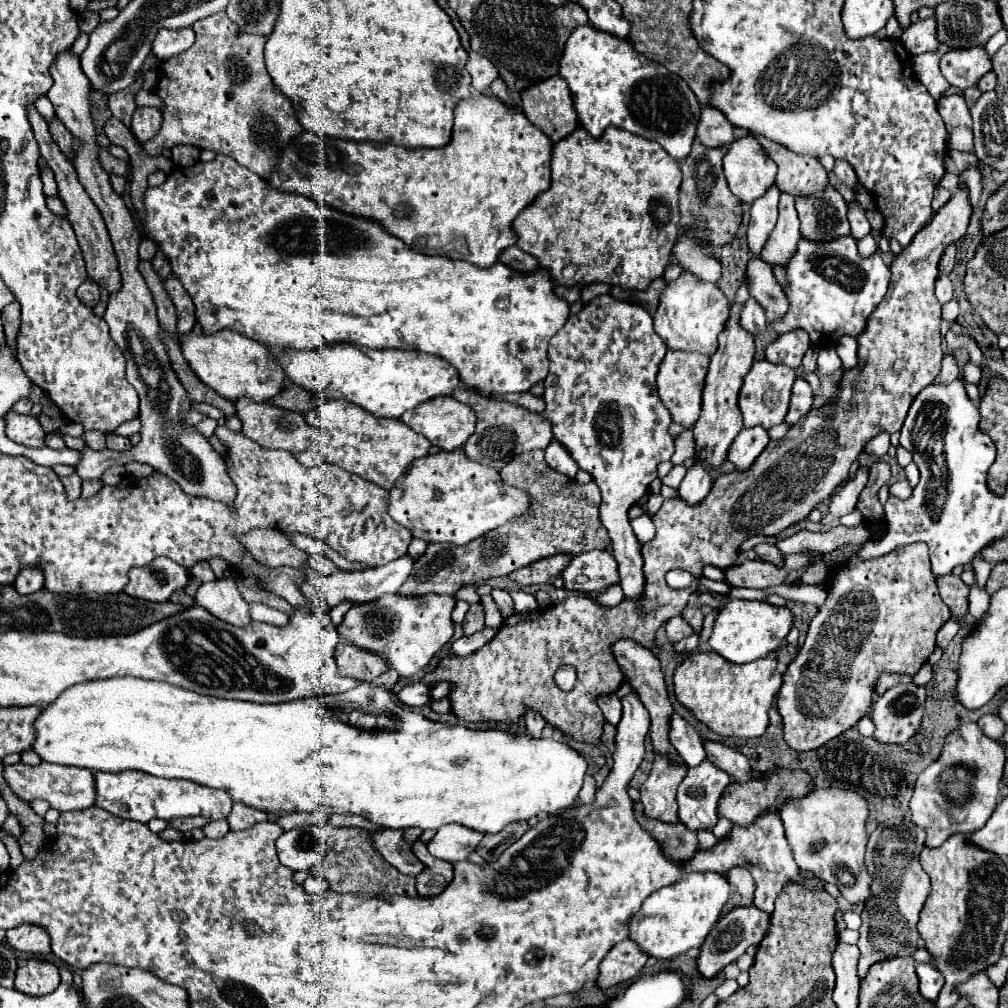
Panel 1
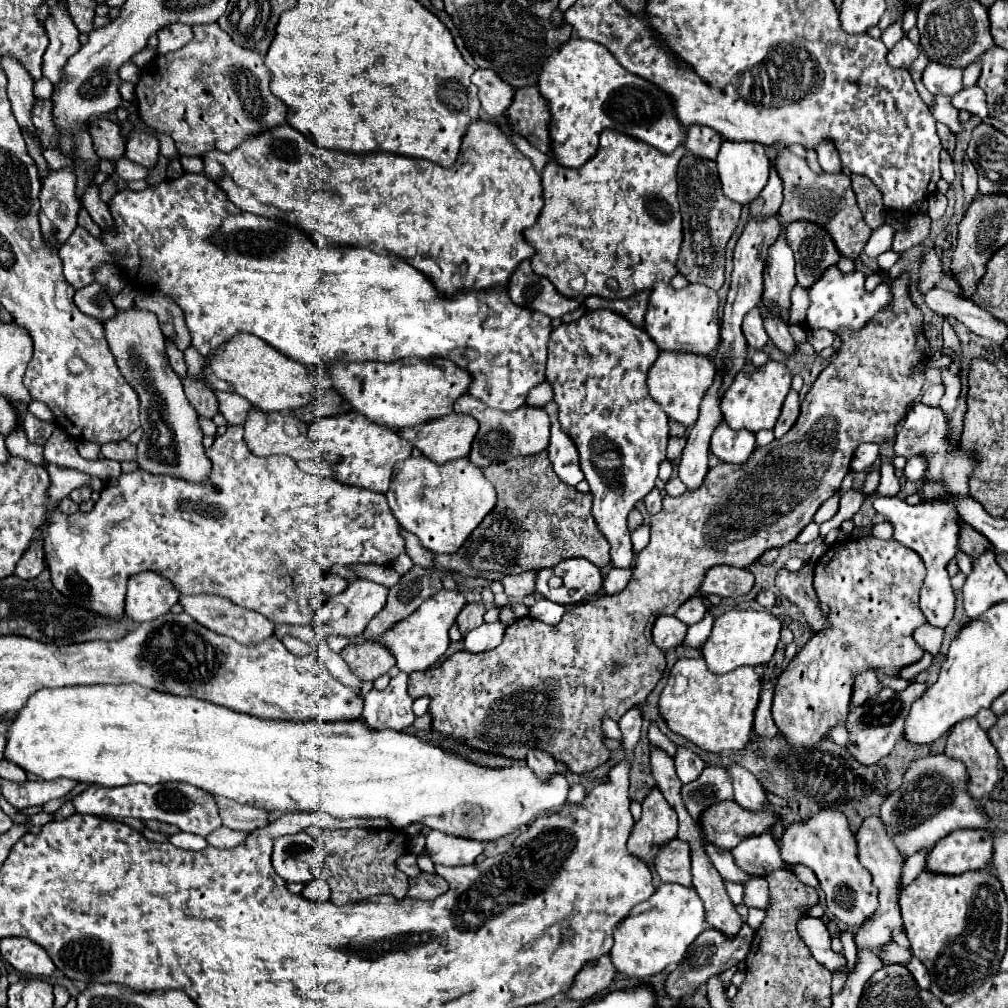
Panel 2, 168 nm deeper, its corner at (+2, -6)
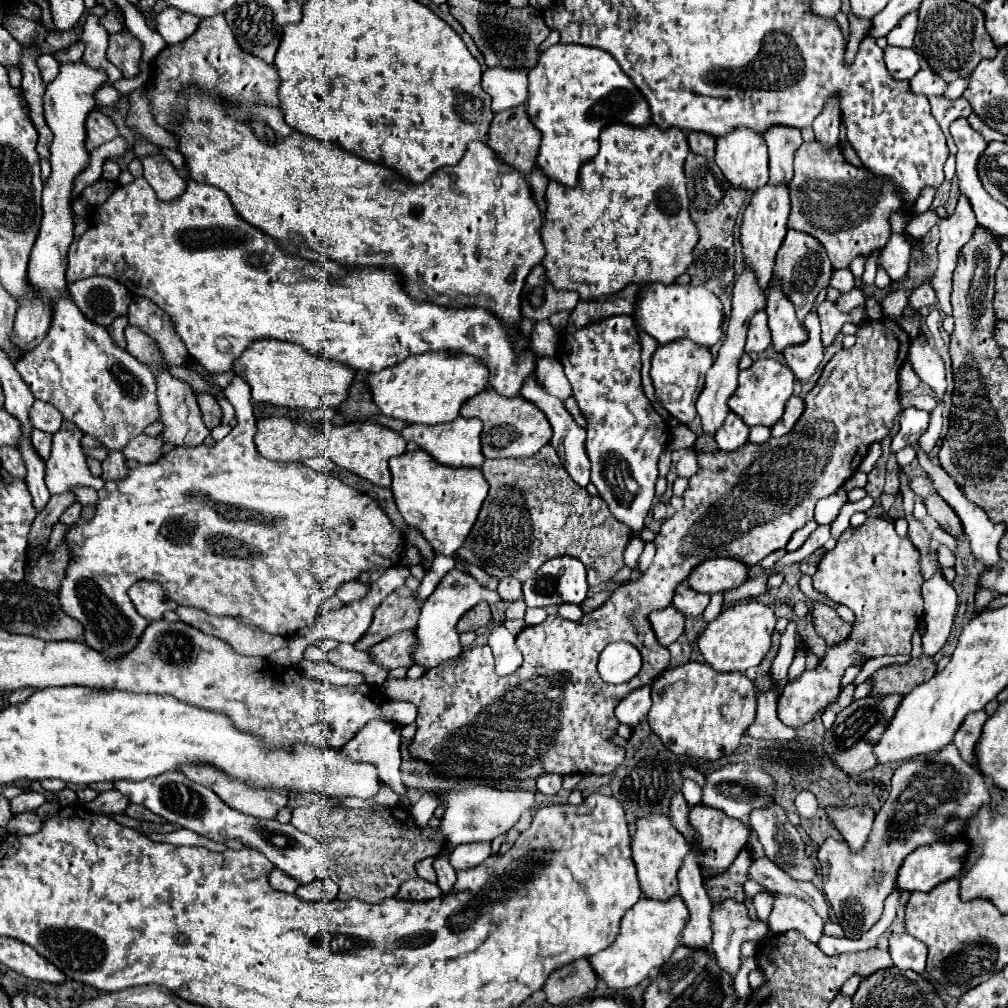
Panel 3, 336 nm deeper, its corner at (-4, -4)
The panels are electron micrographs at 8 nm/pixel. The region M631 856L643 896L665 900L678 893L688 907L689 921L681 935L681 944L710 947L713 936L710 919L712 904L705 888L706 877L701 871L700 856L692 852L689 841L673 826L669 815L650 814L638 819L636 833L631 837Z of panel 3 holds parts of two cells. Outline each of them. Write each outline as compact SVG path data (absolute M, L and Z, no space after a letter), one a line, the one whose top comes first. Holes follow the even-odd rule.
M650 814L639 818L636 823L636 833L631 837L631 856L643 896L665 900L676 895L679 892L677 873L682 866L682 860L690 850L689 841L673 826L669 815Z
M692 850L682 860L677 881L678 894L689 912L689 921L681 935L681 944L688 947L710 947L713 936L710 919L711 898L705 888L706 877L701 871L700 856Z

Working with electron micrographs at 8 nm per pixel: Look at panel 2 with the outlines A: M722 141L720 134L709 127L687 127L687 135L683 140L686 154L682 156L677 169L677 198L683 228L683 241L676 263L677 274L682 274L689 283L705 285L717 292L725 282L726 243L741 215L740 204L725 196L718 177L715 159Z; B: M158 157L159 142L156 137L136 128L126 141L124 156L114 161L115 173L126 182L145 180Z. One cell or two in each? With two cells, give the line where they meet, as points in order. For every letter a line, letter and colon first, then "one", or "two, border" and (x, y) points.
A: two, border (686, 152), (689, 151), (695, 156), (714, 160)
B: two, border (124, 157), (136, 162), (148, 170)

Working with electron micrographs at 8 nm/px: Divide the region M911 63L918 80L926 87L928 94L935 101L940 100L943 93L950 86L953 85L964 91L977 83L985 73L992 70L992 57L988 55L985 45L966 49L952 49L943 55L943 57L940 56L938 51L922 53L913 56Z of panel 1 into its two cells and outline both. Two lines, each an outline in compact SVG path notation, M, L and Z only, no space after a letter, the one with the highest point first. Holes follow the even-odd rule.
M985 45L952 49L940 61L940 71L948 83L961 91L971 87L992 70L992 57Z
M938 51L915 55L911 61L915 75L935 101L940 100L951 86L940 71L940 61Z

